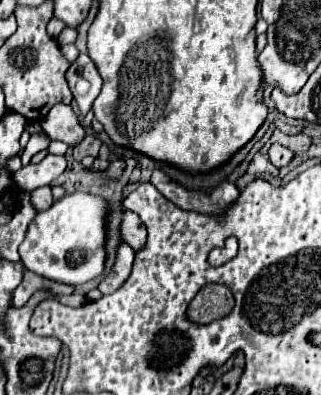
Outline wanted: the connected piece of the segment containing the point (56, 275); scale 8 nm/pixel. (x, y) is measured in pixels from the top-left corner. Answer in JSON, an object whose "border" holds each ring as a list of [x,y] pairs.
{"border":[[[74,192],[66,194],[64,198],[56,200],[52,208],[38,212],[36,218],[30,222],[24,242],[20,244],[20,260],[26,270],[36,272],[44,278],[64,282],[64,284],[84,284],[88,280],[94,280],[104,272],[106,264],[106,222],[108,222],[110,206],[102,196]]]}

